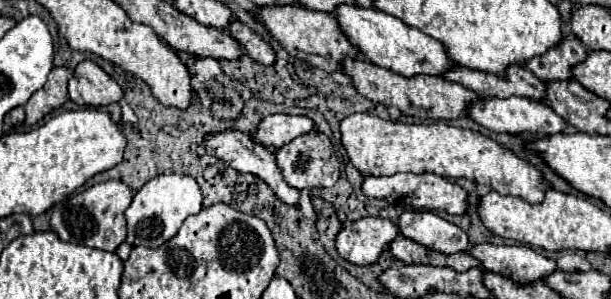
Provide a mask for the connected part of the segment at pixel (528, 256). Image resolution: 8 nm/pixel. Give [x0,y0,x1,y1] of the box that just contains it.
[471,243,559,283]

